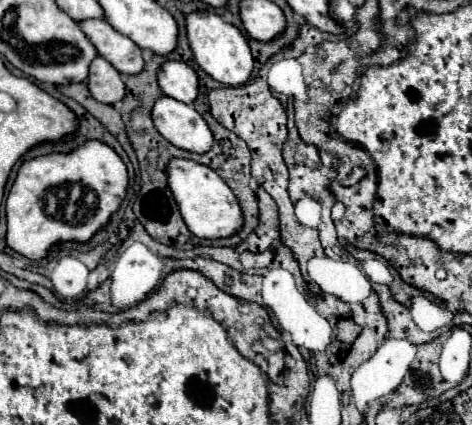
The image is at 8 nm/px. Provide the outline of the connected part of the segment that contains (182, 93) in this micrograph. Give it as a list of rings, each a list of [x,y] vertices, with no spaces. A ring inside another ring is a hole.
[[[167,60],[165,64],[161,64],[161,68],[157,70],[157,82],[163,94],[185,104],[193,104],[199,92],[195,70],[179,60]]]

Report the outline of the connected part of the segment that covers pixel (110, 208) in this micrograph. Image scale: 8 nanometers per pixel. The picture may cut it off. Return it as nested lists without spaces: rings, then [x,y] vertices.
[[[87,140],[69,154],[51,152],[45,156],[29,158],[19,166],[17,178],[7,194],[7,202],[5,202],[7,244],[15,252],[31,260],[41,260],[49,254],[51,246],[57,242],[65,242],[65,240],[87,242],[101,226],[109,222],[109,216],[119,208],[127,184],[129,184],[127,166],[123,164],[123,160],[117,156],[113,148],[109,148],[99,140]]]

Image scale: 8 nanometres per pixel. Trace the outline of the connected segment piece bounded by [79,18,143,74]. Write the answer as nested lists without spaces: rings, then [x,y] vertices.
[[[85,20],[79,22],[81,32],[89,38],[89,42],[97,48],[99,56],[103,56],[115,70],[121,74],[139,74],[143,70],[141,48],[131,42],[127,36],[119,34],[105,20]]]

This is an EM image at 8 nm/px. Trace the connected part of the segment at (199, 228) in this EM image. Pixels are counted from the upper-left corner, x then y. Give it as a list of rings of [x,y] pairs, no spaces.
[[[171,158],[167,166],[167,182],[173,198],[181,210],[187,228],[199,238],[227,238],[241,230],[243,218],[241,208],[231,192],[231,188],[221,180],[221,176],[199,162],[187,158]]]

